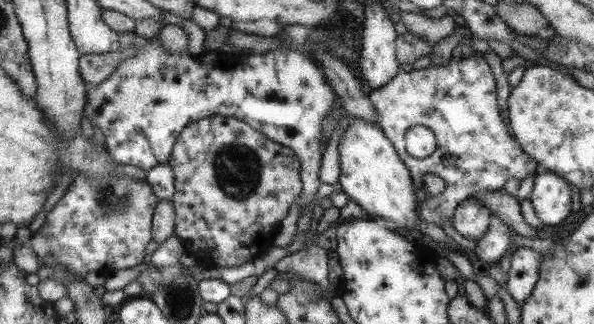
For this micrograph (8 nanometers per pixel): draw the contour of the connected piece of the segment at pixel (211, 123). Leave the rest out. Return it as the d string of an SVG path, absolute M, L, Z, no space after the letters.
M221 115L199 119L188 124L176 138L175 145L171 151L171 157L167 161L167 164L172 168L174 178L174 193L169 199L175 213L173 234L182 240L186 251L185 256L196 258L198 265L208 264L214 268L238 267L242 263L252 261L252 257L265 253L273 246L272 239L276 237L278 223L282 221L282 217L286 217L288 207L294 201L297 201L302 191L302 178L299 176L299 158L296 157L296 154L291 149L288 149L288 146L281 146L279 142L273 142L271 139L263 136L259 131L248 127L244 122Z

